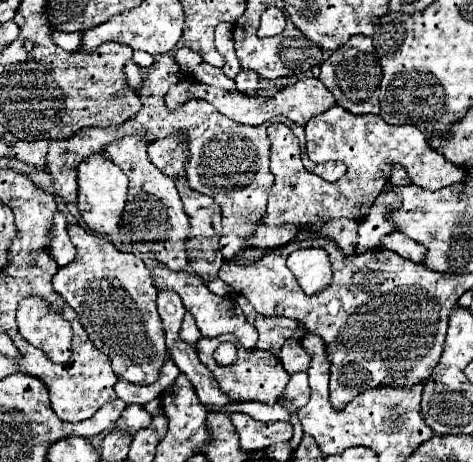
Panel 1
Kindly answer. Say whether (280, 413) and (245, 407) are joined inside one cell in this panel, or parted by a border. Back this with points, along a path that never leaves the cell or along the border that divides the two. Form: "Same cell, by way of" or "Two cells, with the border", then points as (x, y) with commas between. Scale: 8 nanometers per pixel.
Same cell, by way of (262, 414)

